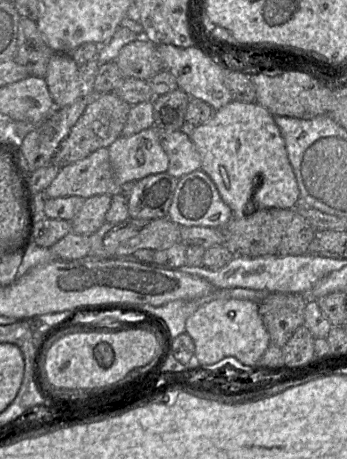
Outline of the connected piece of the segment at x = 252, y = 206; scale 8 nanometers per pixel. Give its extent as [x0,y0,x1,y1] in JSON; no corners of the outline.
[190,100,300,218]

